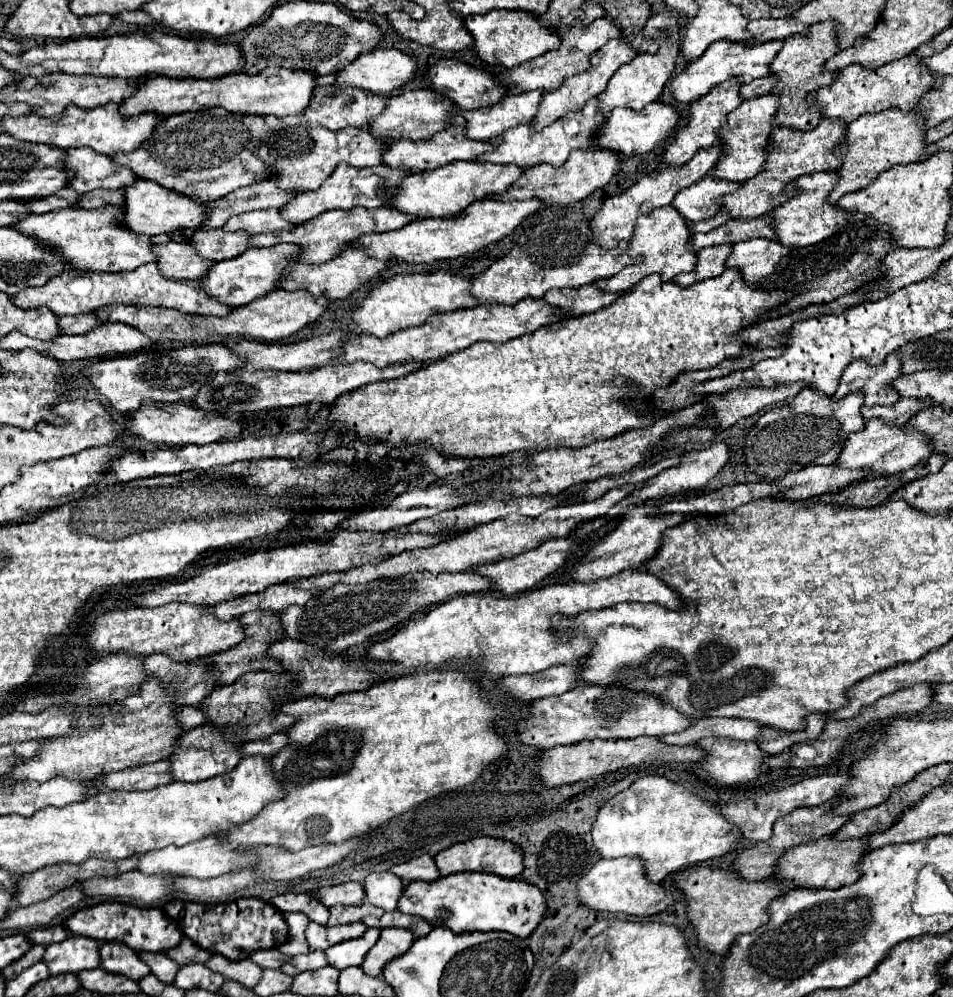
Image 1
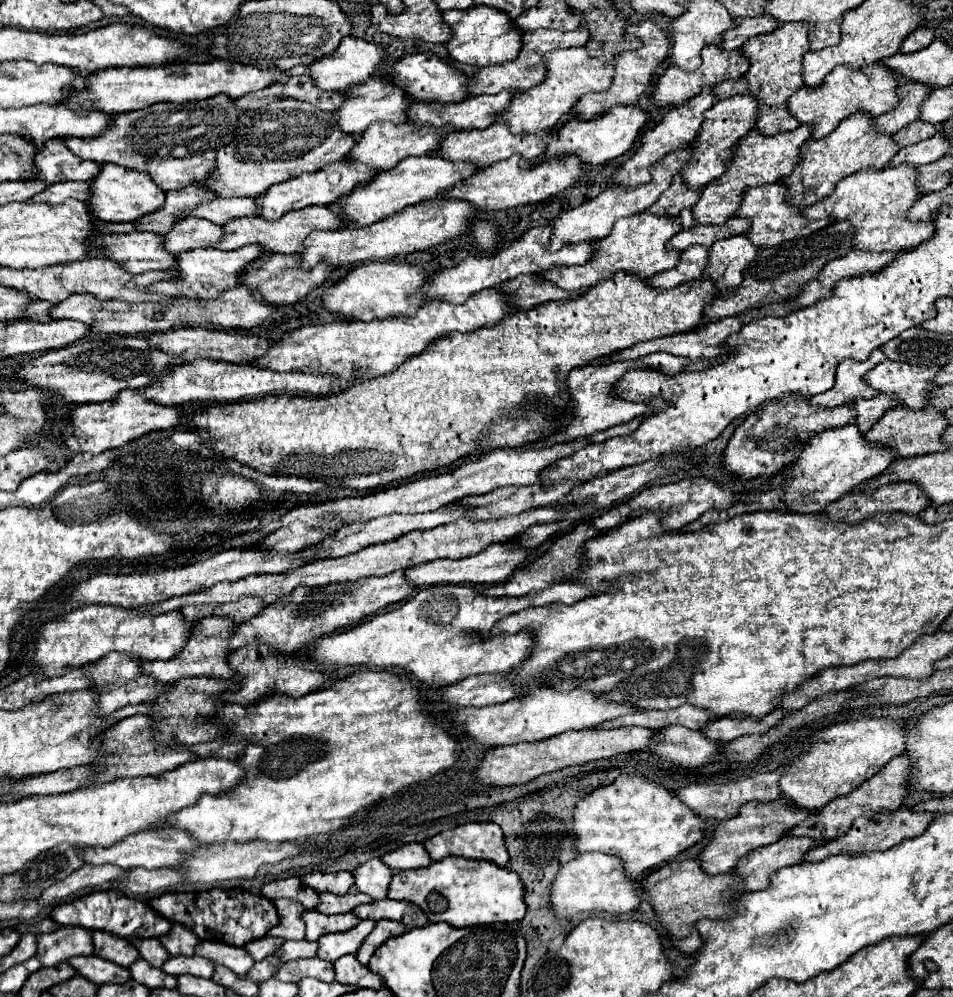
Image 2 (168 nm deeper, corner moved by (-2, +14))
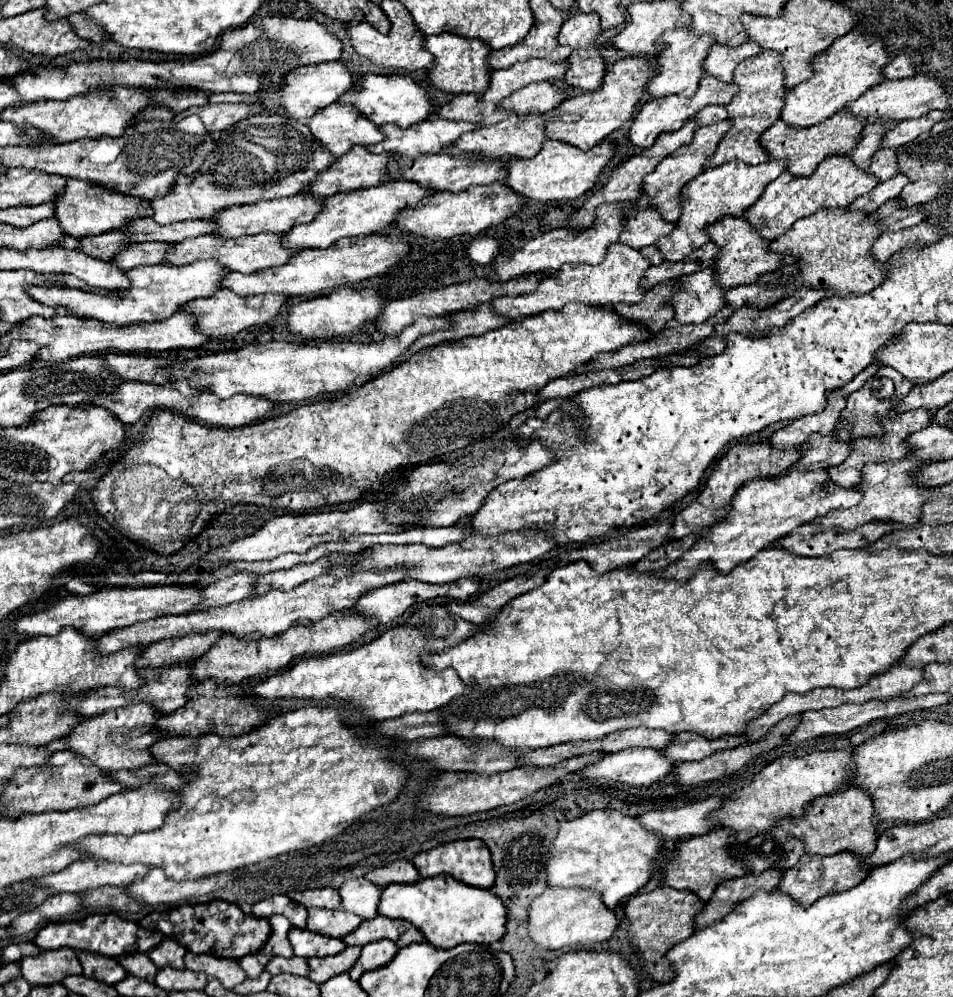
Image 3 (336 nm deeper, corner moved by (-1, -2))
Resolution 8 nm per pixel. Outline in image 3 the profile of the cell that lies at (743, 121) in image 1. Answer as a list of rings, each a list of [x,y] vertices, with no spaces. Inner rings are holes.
[[[724,120],[724,122],[716,122],[716,124],[712,124],[712,126],[702,126],[702,128],[698,128],[690,144],[680,146],[676,152],[672,152],[672,156],[666,156],[666,158],[656,166],[654,172],[650,172],[648,176],[644,176],[642,194],[648,198],[648,204],[660,212],[660,216],[662,216],[664,220],[668,220],[668,222],[674,224],[674,222],[680,218],[680,192],[682,192],[684,184],[690,182],[692,178],[696,178],[698,174],[702,174],[704,162],[714,156],[720,138],[728,132],[730,126],[732,126],[730,120]]]

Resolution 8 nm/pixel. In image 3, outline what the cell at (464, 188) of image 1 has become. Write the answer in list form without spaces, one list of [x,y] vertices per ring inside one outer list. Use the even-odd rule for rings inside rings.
[[[386,182],[364,190],[352,190],[352,192],[340,192],[334,196],[328,196],[322,200],[322,210],[316,214],[316,218],[310,224],[298,224],[288,234],[284,234],[282,244],[290,250],[304,250],[304,248],[328,248],[340,238],[352,238],[352,236],[366,236],[372,232],[380,232],[394,224],[396,212],[404,206],[416,204],[420,198],[428,196],[432,192],[424,192],[418,184],[404,184],[402,182]]]

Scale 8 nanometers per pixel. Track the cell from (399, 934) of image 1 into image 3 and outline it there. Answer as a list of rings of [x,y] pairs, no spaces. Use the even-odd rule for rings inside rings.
[[[376,940],[376,942],[364,946],[360,958],[348,972],[350,978],[358,980],[364,972],[386,966],[396,956],[396,952],[398,952],[398,948],[396,948],[396,944],[392,944],[392,940]]]

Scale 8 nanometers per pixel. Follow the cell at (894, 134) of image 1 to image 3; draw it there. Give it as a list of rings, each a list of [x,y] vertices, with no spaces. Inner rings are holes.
[[[830,156],[818,164],[810,178],[794,178],[788,176],[788,172],[780,174],[742,214],[742,218],[746,218],[762,238],[774,240],[784,234],[784,230],[790,230],[796,220],[812,216],[820,208],[848,208],[858,196],[868,194],[876,184],[878,180],[870,172],[860,172],[860,168],[856,168],[848,156]]]

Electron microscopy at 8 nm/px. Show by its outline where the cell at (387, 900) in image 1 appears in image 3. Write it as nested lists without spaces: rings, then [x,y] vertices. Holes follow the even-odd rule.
[[[354,878],[346,880],[340,888],[340,898],[342,898],[342,908],[346,912],[352,912],[364,920],[374,918],[378,912],[378,902],[380,902],[380,886],[370,884],[366,878]]]

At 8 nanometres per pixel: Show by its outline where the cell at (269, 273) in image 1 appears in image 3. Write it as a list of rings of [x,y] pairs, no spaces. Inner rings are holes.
[[[200,260],[190,266],[140,266],[126,272],[130,286],[126,290],[112,290],[108,294],[86,292],[82,288],[68,288],[68,286],[24,286],[30,298],[44,306],[64,306],[74,312],[76,318],[90,318],[100,322],[110,322],[116,326],[128,324],[144,324],[144,322],[160,322],[172,316],[180,306],[188,304],[190,300],[212,296],[214,290],[220,288],[220,276],[228,274],[228,268],[220,268],[220,264],[212,264],[212,260]]]

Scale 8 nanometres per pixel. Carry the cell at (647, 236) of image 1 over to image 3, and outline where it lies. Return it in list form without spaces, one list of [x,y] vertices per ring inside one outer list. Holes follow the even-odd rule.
[[[616,242],[616,244],[608,246],[606,256],[600,264],[596,264],[596,266],[582,264],[582,266],[576,266],[576,268],[564,266],[556,274],[540,278],[538,288],[530,294],[506,296],[506,298],[492,300],[490,310],[496,316],[518,320],[518,318],[524,318],[524,316],[540,314],[544,310],[560,310],[568,302],[582,302],[582,304],[588,304],[588,306],[608,306],[608,304],[616,304],[616,302],[636,304],[644,298],[644,290],[640,288],[640,280],[642,280],[648,266],[650,266],[650,262],[646,258],[642,258],[638,250]]]

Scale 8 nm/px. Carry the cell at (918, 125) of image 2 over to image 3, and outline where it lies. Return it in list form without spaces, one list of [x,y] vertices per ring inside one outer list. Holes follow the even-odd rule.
[[[882,148],[872,156],[870,164],[872,176],[878,178],[878,182],[886,182],[896,174],[896,152],[890,148]]]

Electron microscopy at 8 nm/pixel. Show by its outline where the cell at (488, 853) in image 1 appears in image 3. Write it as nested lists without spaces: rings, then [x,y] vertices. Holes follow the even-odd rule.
[[[456,840],[456,842],[440,844],[428,852],[416,854],[412,864],[416,866],[416,870],[422,878],[430,878],[436,874],[448,874],[448,876],[452,876],[468,886],[476,886],[476,888],[490,888],[492,880],[494,880],[490,852],[482,840]]]

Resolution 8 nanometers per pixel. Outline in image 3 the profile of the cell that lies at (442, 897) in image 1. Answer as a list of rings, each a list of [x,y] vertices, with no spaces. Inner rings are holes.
[[[448,874],[422,878],[414,884],[388,884],[382,890],[378,914],[386,918],[408,920],[424,934],[426,942],[442,950],[462,942],[492,944],[504,936],[504,904],[500,904],[500,900],[496,900],[490,890],[466,886]]]

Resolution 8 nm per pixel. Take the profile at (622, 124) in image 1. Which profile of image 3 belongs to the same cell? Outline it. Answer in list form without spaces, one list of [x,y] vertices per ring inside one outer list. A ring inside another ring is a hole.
[[[546,140],[534,158],[508,162],[508,176],[504,184],[508,184],[508,188],[514,190],[516,194],[538,202],[574,200],[596,184],[598,174],[604,170],[604,166],[612,156],[614,156],[614,146],[608,142],[602,142],[590,148],[588,152],[580,152],[564,142]]]

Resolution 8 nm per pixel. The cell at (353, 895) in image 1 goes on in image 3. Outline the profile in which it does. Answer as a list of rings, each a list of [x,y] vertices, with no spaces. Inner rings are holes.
[[[316,888],[316,890],[306,890],[306,892],[290,892],[288,896],[294,902],[304,904],[306,908],[310,908],[310,906],[330,908],[330,910],[340,908],[340,896],[338,896],[338,890],[334,890],[334,888]]]

